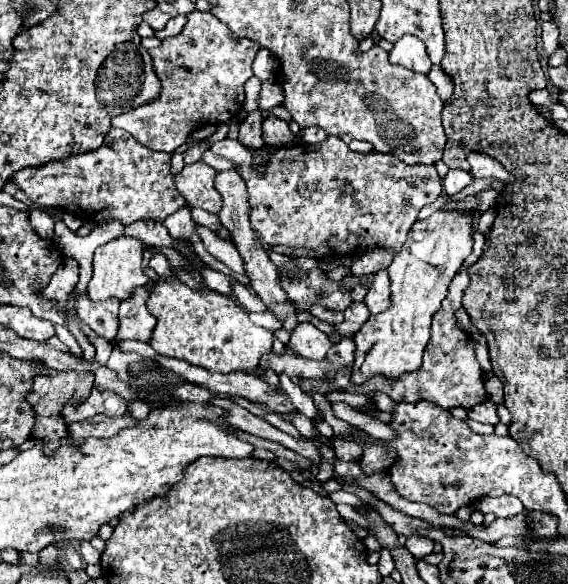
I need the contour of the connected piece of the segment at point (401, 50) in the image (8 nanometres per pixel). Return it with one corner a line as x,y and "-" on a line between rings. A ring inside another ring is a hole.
403,35
395,47
389,53
389,61
395,65
401,65
405,69
411,69
415,73
429,73
431,59
423,47
423,41
413,35

